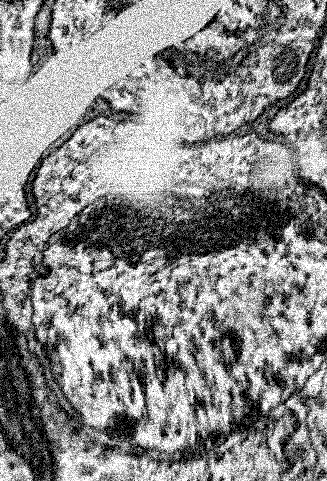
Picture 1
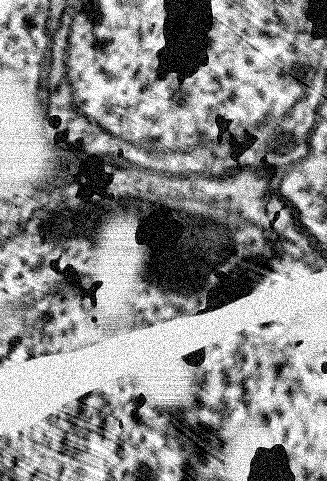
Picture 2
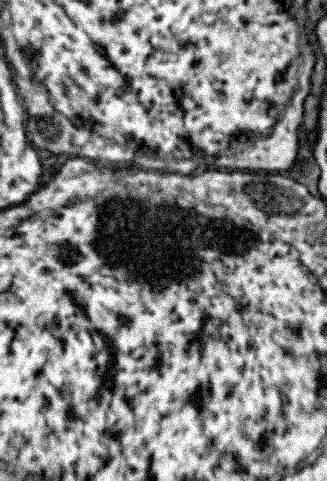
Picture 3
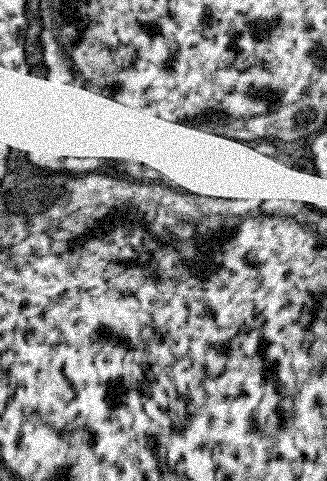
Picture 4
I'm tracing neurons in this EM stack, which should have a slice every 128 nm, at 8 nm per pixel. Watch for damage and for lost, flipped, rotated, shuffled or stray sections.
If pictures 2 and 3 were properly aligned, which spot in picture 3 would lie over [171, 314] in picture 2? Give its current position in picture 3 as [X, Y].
[124, 308]

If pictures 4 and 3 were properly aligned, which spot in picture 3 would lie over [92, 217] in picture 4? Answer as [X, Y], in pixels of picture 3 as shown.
[226, 226]

